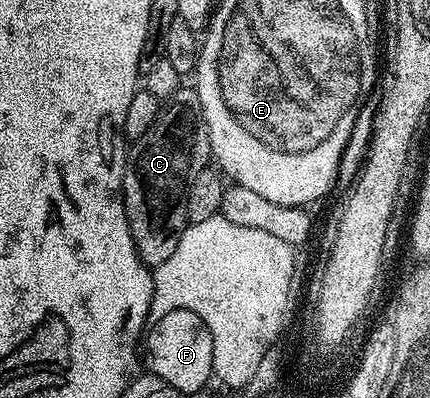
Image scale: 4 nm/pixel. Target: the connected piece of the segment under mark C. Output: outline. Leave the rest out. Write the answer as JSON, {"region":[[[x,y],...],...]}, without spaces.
{"region":[[[181,86],[174,95],[163,101],[158,118],[154,118],[154,126],[150,126],[150,130],[146,130],[146,134],[142,134],[142,138],[131,145],[124,165],[124,209],[143,264],[155,266],[166,262],[166,258],[174,254],[178,238],[182,238],[184,229],[189,225],[188,202],[192,183],[203,168],[209,167],[211,154],[202,102],[195,87]]]}

